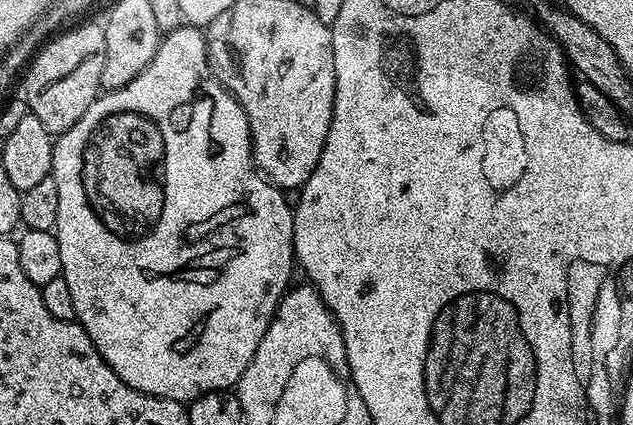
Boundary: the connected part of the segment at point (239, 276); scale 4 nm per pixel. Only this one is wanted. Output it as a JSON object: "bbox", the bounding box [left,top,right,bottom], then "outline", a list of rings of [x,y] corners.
{"bbox":[53,25,295,405],"outline":[[[182,25],[168,32],[157,46],[155,57],[135,81],[117,91],[105,91],[67,129],[56,136],[53,145],[53,180],[59,185],[59,217],[55,234],[59,241],[61,276],[71,288],[75,301],[76,322],[91,337],[95,349],[115,369],[115,373],[131,389],[148,395],[158,395],[186,405],[212,391],[236,388],[243,377],[267,325],[291,286],[295,260],[293,258],[293,207],[285,200],[286,192],[269,182],[253,162],[253,139],[249,136],[249,119],[239,101],[218,81],[209,68],[205,35],[192,25]]]}

